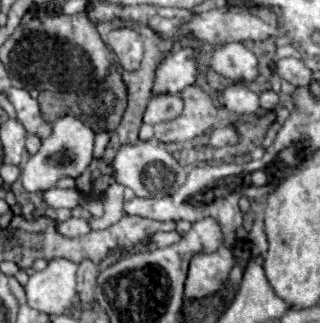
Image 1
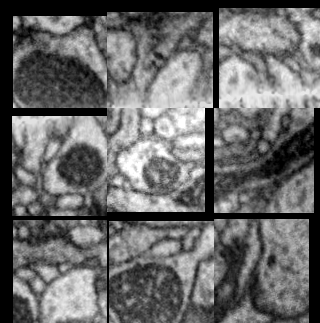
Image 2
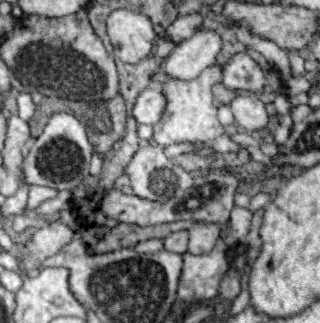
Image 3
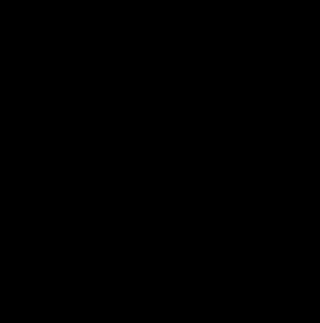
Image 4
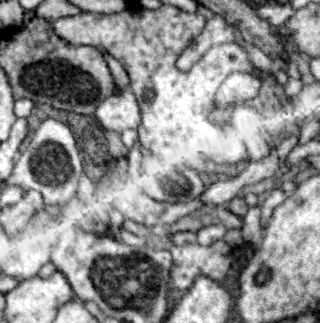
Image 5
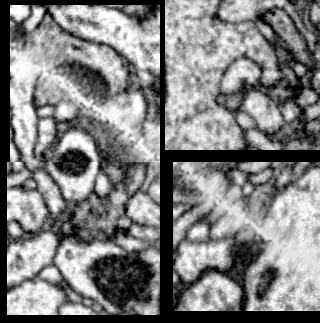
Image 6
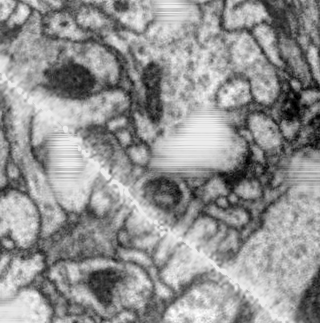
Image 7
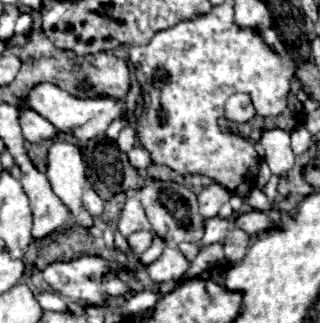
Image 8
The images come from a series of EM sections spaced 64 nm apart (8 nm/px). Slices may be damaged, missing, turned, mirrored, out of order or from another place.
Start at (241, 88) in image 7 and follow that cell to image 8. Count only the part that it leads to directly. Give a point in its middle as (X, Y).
(239, 108)

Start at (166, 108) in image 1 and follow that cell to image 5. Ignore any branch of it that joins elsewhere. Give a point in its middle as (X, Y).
(121, 112)

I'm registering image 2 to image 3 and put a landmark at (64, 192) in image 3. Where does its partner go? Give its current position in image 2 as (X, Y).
(84, 199)

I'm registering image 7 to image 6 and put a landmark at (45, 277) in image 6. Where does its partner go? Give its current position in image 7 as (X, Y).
(40, 287)

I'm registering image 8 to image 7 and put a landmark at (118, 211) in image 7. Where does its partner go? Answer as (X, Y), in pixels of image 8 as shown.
(109, 208)

